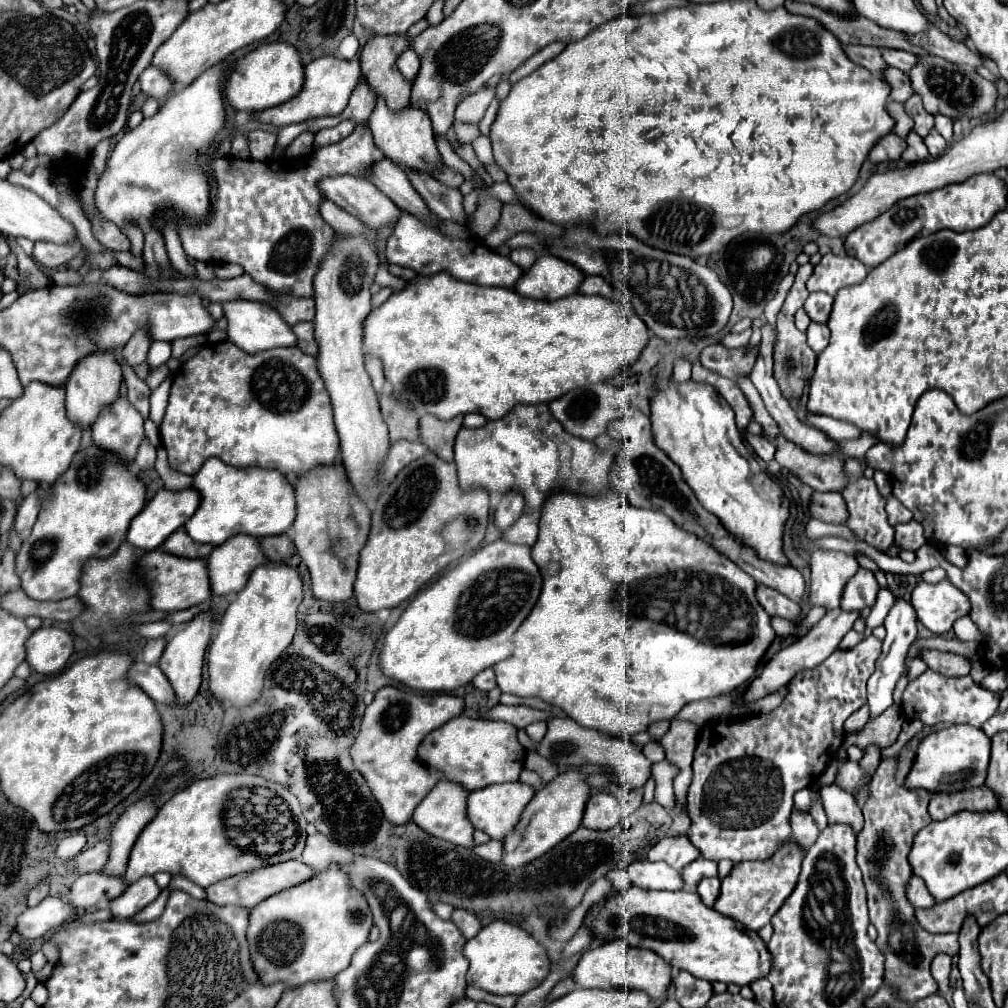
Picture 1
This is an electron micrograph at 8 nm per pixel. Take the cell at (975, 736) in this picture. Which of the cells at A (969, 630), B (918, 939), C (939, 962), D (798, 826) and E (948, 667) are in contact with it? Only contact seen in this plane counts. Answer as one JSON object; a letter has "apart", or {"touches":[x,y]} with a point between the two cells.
{"A":"apart","B":{"touches":[918,788]},"C":"apart","D":"apart","E":"apart"}

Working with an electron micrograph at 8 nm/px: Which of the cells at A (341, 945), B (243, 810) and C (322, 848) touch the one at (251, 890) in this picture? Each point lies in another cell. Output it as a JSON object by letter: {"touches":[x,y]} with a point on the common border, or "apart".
{"A":{"touches":[282,891]},"B":{"touches":[252,871]},"C":{"touches":[307,865]}}

